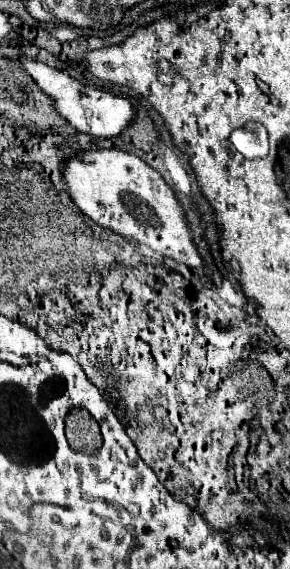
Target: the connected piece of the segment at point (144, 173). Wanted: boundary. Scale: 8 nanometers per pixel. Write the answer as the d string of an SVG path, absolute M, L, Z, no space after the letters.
M118 149L80 151L66 163L64 179L72 201L98 225L138 243L148 243L156 253L186 263L192 269L204 267L184 207L178 203L174 189L138 155Z

